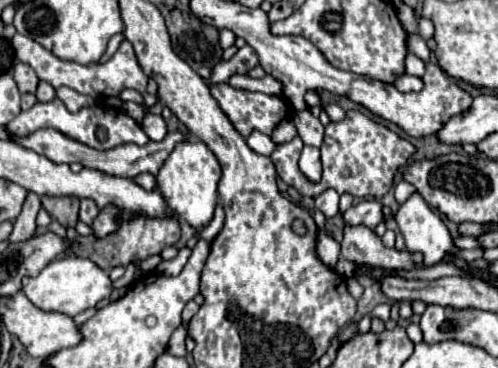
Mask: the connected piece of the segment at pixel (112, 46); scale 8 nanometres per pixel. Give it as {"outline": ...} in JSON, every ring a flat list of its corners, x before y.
{"outline":[[122,33,116,34,115,36,113,36,109,40,107,49,104,55,102,56,102,58,100,59,99,63,104,63,107,60,109,60,112,57,112,55,114,55,114,53,117,51,123,39,124,39,124,35]]}

